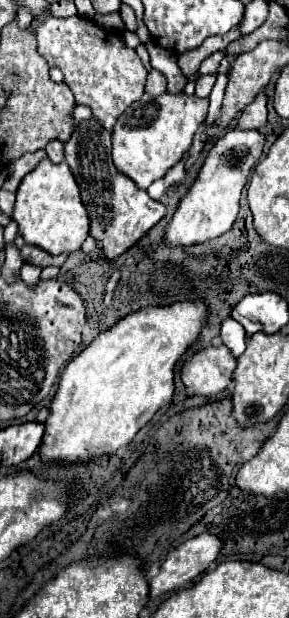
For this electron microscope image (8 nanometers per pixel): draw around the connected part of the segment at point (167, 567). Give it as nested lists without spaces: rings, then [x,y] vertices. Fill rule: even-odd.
[[[200,534],[180,544],[168,554],[158,576],[150,580],[150,596],[156,598],[190,584],[216,560],[220,546],[222,542],[218,542],[214,534]]]

